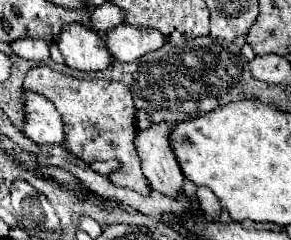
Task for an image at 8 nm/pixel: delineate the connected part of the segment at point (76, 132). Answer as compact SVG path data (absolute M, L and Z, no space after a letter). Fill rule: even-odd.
M43 65L27 73L23 87L47 97L61 113L67 129L67 149L75 157L83 159L85 163L117 159L121 161L123 167L127 167L127 171L113 171L109 173L109 179L115 185L129 187L141 195L151 193L149 181L141 173L141 167L139 167L141 161L135 149L135 135L137 135L135 111L137 109L125 85L119 85L119 81L103 81L103 79L75 79Z

